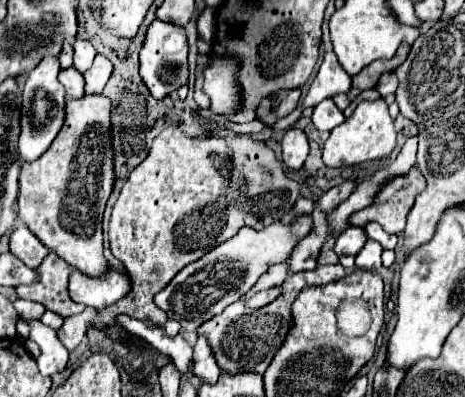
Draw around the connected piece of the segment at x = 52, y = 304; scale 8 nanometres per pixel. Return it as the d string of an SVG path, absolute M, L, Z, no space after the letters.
M50 252L36 270L40 272L40 280L36 284L16 288L20 298L40 302L46 306L46 310L52 310L64 318L80 314L86 308L68 296L68 278L72 268L60 256Z

